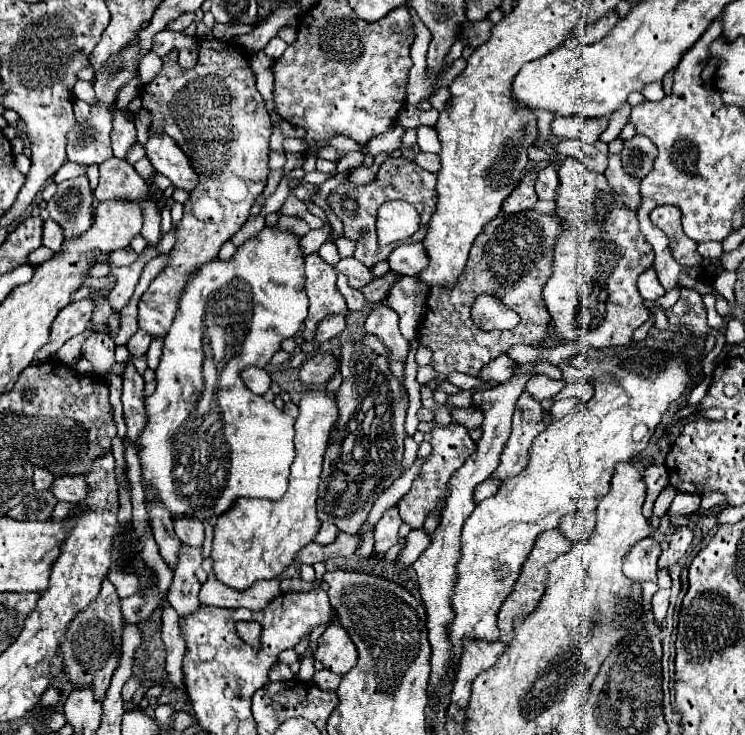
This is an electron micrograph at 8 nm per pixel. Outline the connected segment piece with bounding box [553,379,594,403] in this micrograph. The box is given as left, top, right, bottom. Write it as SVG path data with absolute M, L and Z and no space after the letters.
M582 379L577 381L576 385L566 385L560 393L555 395L553 399L558 401L560 399L568 399L568 397L578 397L581 402L588 402L594 395L594 389L592 385L586 380Z

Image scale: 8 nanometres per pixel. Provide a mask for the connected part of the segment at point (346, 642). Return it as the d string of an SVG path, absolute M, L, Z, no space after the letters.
M336 623L328 625L322 637L318 639L318 651L314 653L314 659L320 661L328 671L344 675L356 665L356 657L356 647L344 627Z

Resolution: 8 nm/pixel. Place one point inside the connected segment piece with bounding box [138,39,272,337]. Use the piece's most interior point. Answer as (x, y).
(214, 112)

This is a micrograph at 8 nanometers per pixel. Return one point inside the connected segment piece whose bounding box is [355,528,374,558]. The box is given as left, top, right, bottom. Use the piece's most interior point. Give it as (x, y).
(366, 549)

